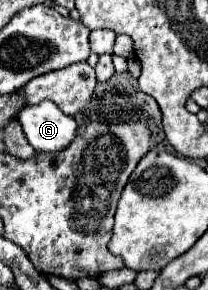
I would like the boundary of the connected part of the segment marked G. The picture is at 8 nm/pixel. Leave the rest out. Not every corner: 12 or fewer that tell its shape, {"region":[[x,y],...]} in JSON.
{"region":[[51,101],[21,107],[17,119],[39,153],[59,153],[77,121]]}

